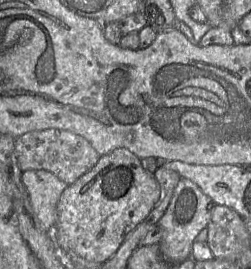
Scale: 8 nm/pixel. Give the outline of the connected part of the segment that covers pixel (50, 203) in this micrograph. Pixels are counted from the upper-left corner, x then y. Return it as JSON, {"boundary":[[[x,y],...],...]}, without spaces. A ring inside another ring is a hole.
{"boundary":[[[46,170],[23,171],[21,181],[41,227],[47,233],[53,232],[57,221],[57,203],[67,184]]]}

